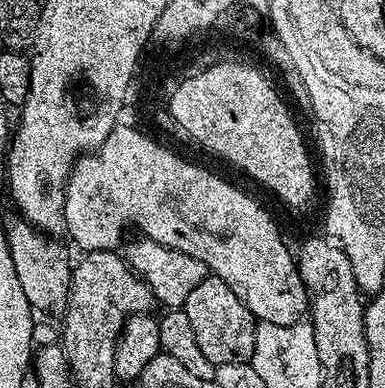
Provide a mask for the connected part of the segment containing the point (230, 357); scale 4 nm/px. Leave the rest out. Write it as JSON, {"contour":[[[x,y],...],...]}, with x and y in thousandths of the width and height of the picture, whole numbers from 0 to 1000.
{"contour":[[[543,706],[540,716],[525,724],[525,735],[514,735],[504,755],[494,755],[473,796],[483,817],[494,817],[504,871],[514,876],[525,910],[535,910],[535,920],[545,920],[545,930],[564,946],[610,936],[652,938],[670,825],[649,807],[649,796],[639,796],[639,786],[629,786],[629,776],[618,776],[608,745],[597,745],[587,724],[577,724],[564,709]]]}

